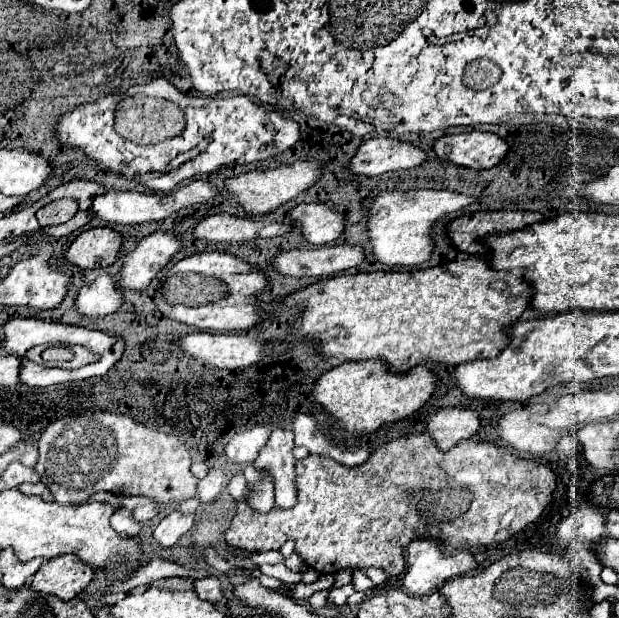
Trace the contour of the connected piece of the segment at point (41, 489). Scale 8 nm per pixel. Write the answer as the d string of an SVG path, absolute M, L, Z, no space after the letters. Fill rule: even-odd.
M22 483L18 489L22 493L26 493L26 495L38 495L38 497L42 497L46 503L52 503L54 501L52 493L46 489L44 483Z

